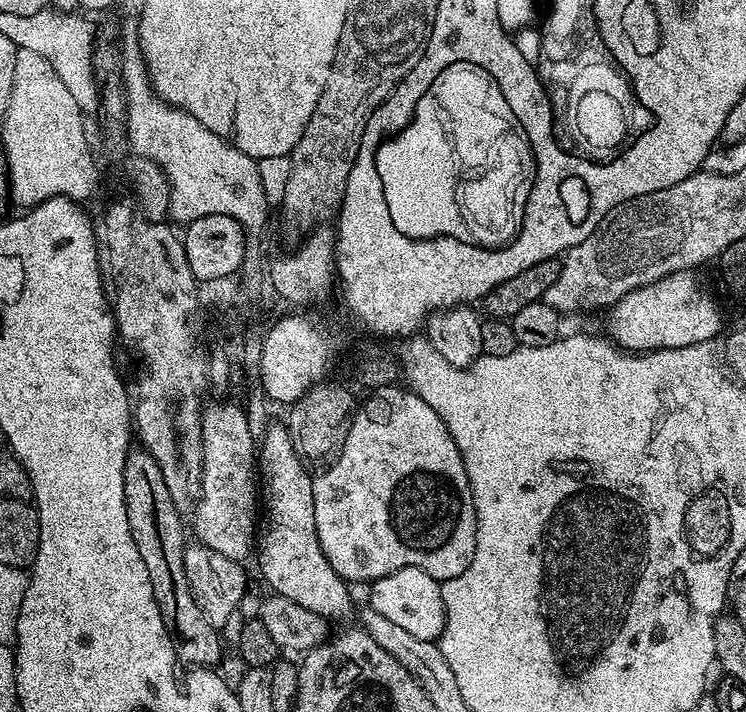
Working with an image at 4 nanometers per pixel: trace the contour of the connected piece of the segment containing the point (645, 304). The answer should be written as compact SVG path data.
M695 271L675 272L658 282L650 282L630 294L626 294L617 304L607 309L608 332L611 343L632 354L650 352L658 348L685 348L691 344L708 344L720 332L724 316L712 297L712 292L696 277Z

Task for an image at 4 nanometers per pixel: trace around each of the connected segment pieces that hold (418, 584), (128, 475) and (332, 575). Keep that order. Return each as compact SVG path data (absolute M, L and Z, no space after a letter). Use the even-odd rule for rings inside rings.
M403 568L394 570L382 578L371 581L367 603L382 618L388 618L402 630L414 634L414 638L422 638L433 642L439 641L444 629L444 603L442 602L442 584L435 580L426 570Z
M133 447L128 453L124 467L124 493L130 534L134 538L134 546L138 546L138 554L142 554L142 562L146 562L146 574L150 574L150 586L154 590L162 622L172 639L177 661L197 668L216 666L220 660L221 633L204 617L190 582L186 582L182 512L174 498L170 498L170 486L166 486L166 478L162 478L158 462L143 447Z
M283 423L270 425L264 432L264 440L262 436L262 439L258 444L258 476L262 481L262 508L263 511L264 508L268 511L268 529L266 529L265 532L263 529L262 539L258 544L258 552L260 548L260 572L264 575L265 582L272 587L271 591L275 593L275 595L285 596L285 598L290 602L294 602L303 608L308 608L312 612L317 612L320 616L325 618L333 618L332 616L342 615L348 608L349 585L339 576L337 572L332 569L330 562L326 562L326 554L322 554L322 546L318 542L318 530L316 529L316 523L314 522L314 494L312 493L313 477L311 475L308 476L308 472L304 469L304 467L306 467L305 461L294 450L292 439L290 438L287 427L285 427Z

